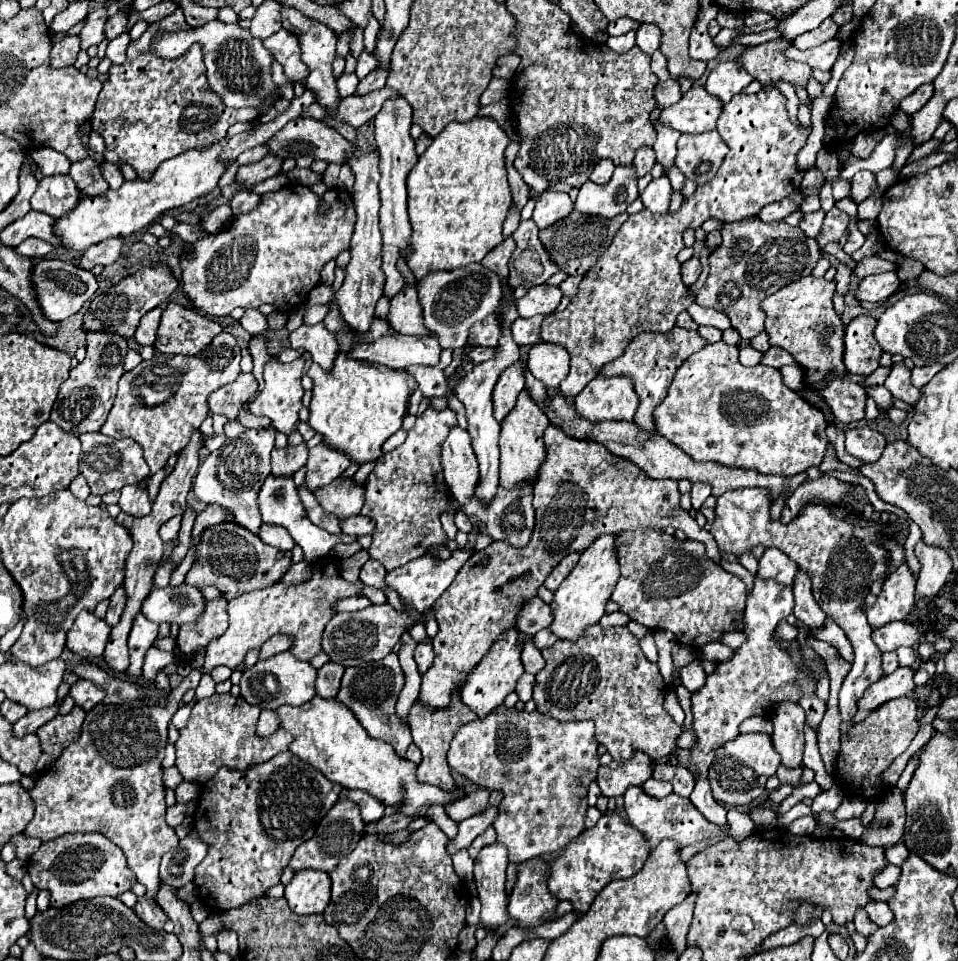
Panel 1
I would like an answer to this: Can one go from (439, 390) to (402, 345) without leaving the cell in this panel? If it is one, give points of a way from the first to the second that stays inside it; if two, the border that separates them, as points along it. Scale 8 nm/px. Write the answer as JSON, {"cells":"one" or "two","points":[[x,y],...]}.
{"cells":"two","points":[[406,369],[408,367],[414,367],[416,365],[426,367],[437,366],[437,364],[439,364],[440,362],[441,354],[443,353],[444,349]]}

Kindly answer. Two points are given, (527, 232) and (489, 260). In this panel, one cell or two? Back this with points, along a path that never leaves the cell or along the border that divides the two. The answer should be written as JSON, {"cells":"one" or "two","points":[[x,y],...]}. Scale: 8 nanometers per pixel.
{"cells":"two","points":[[510,290],[508,283],[510,274],[509,260],[511,260],[511,256],[516,248],[513,235]]}

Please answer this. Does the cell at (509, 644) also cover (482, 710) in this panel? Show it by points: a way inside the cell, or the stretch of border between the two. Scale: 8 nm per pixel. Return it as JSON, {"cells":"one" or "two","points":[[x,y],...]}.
{"cells":"one","points":[[491,677]]}

